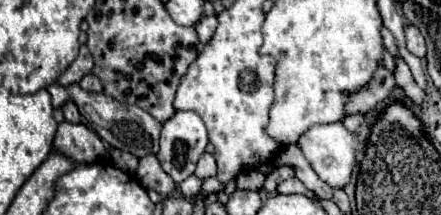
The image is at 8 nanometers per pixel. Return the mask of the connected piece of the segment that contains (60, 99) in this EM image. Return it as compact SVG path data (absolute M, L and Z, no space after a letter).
M58 83L50 85L50 87L48 87L48 93L52 95L52 105L54 105L54 109L66 105L66 101L68 101L68 93L66 93L66 89L64 89L62 85L58 85Z

